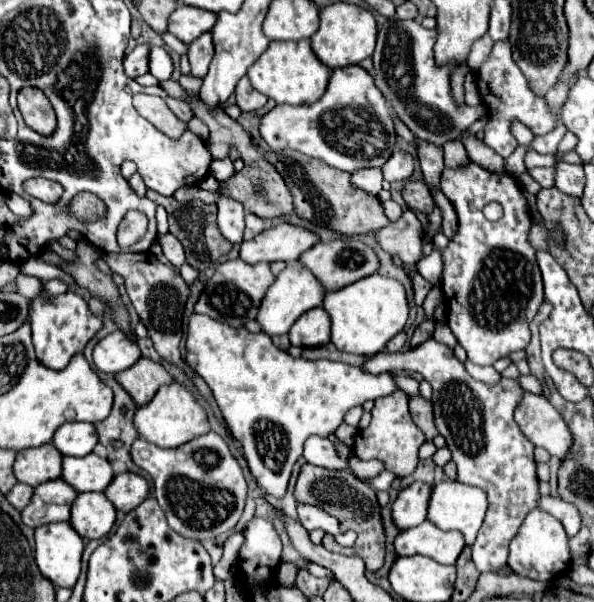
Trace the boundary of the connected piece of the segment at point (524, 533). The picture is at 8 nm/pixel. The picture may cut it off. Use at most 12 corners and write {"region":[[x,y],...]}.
{"region":[[544,510],[530,512],[507,563],[540,582],[566,572],[568,536]]}

